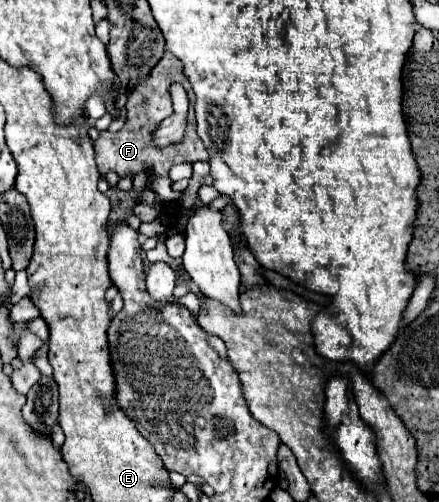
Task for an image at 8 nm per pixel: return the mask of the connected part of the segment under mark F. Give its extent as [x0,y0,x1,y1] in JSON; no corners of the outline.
[94,52,208,176]

